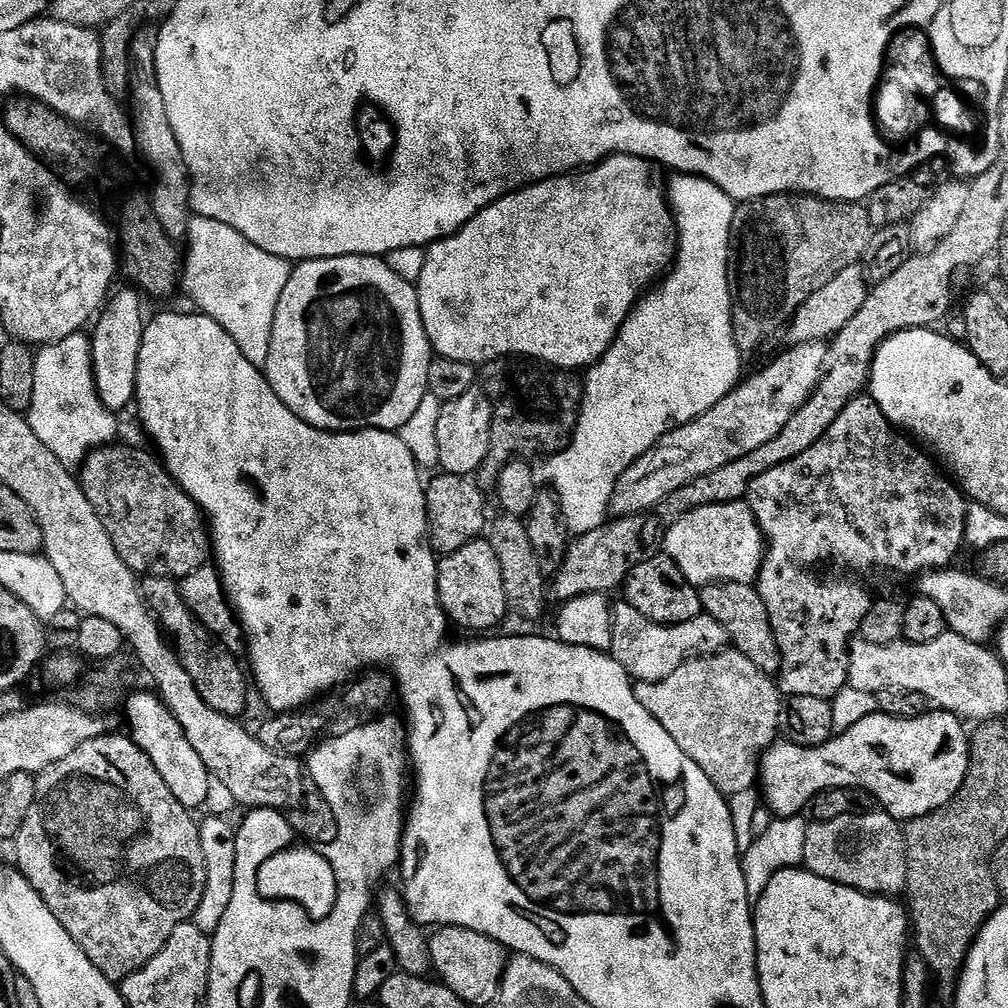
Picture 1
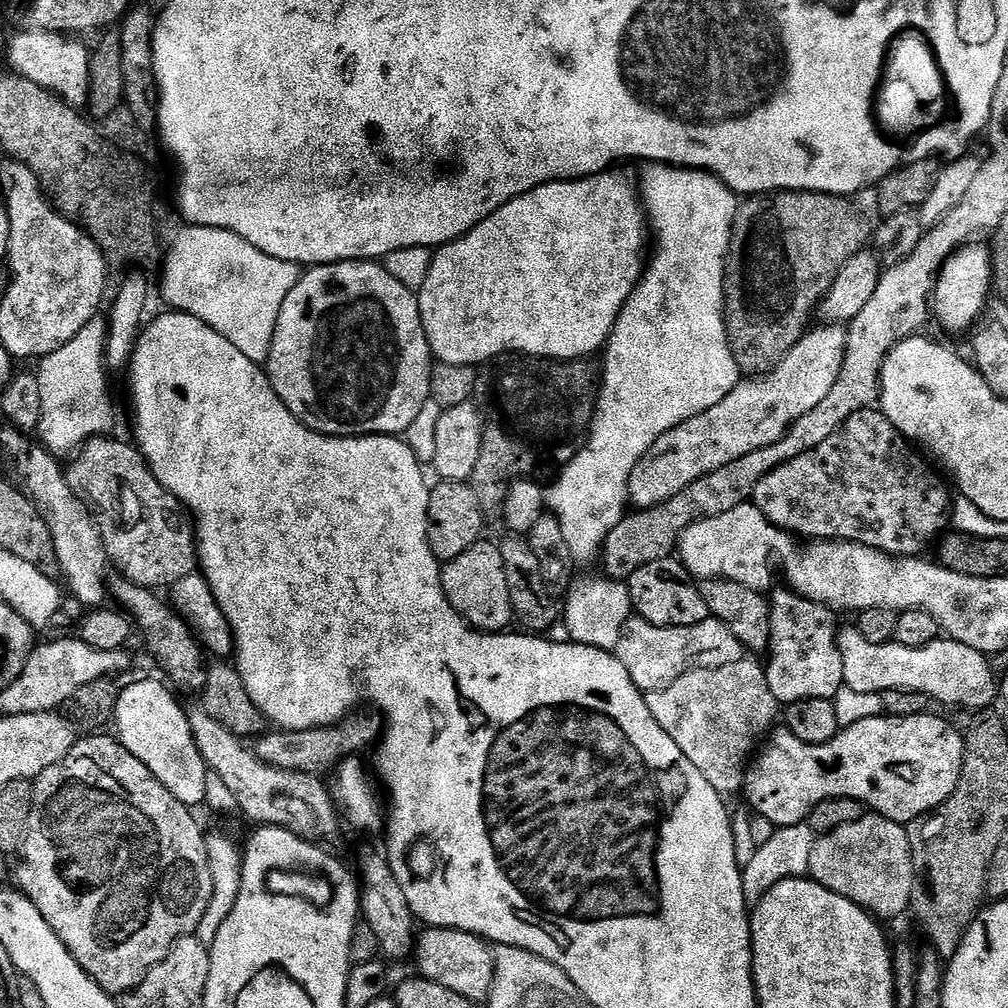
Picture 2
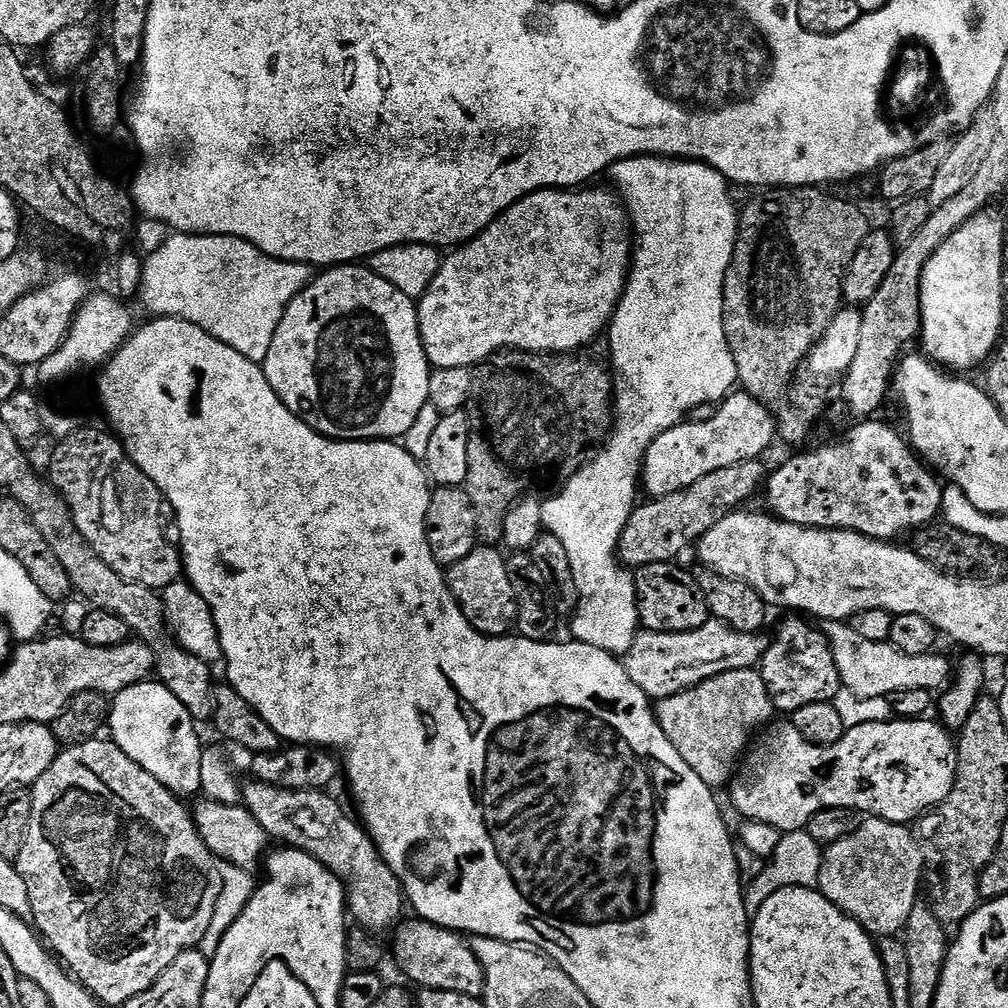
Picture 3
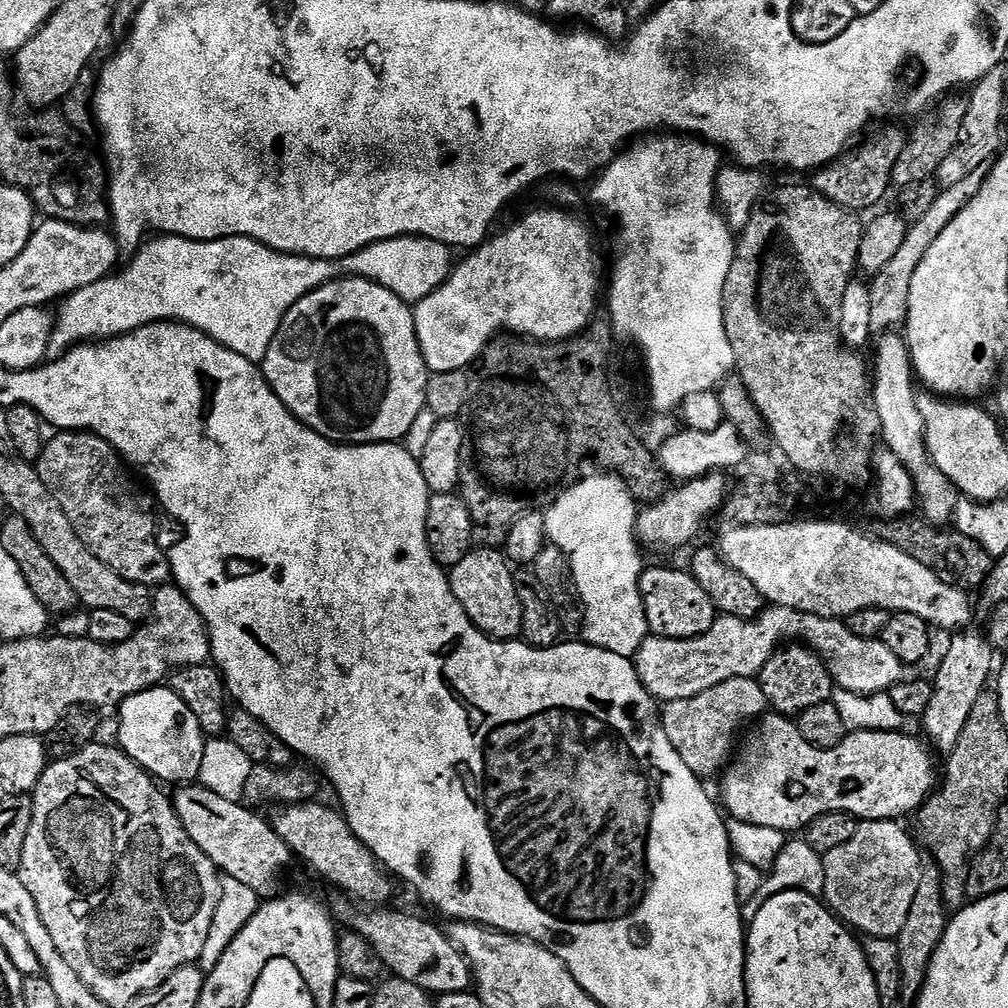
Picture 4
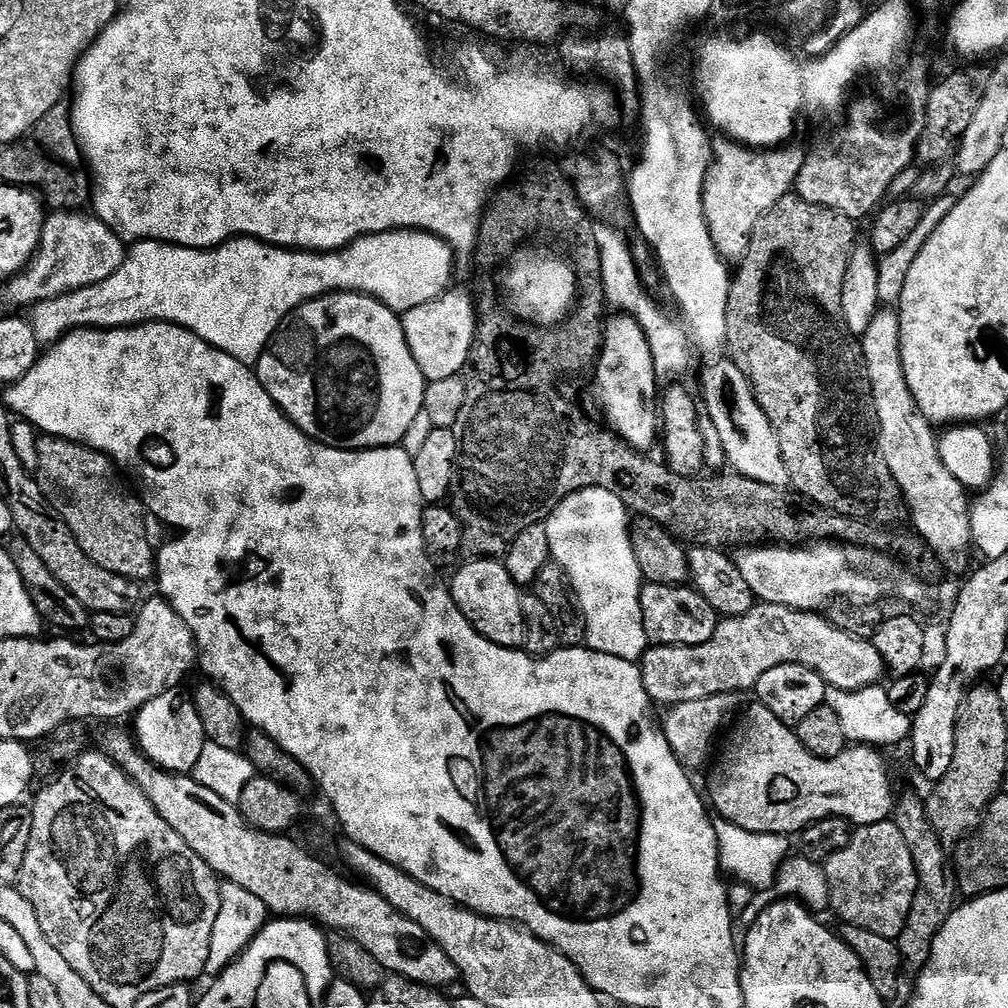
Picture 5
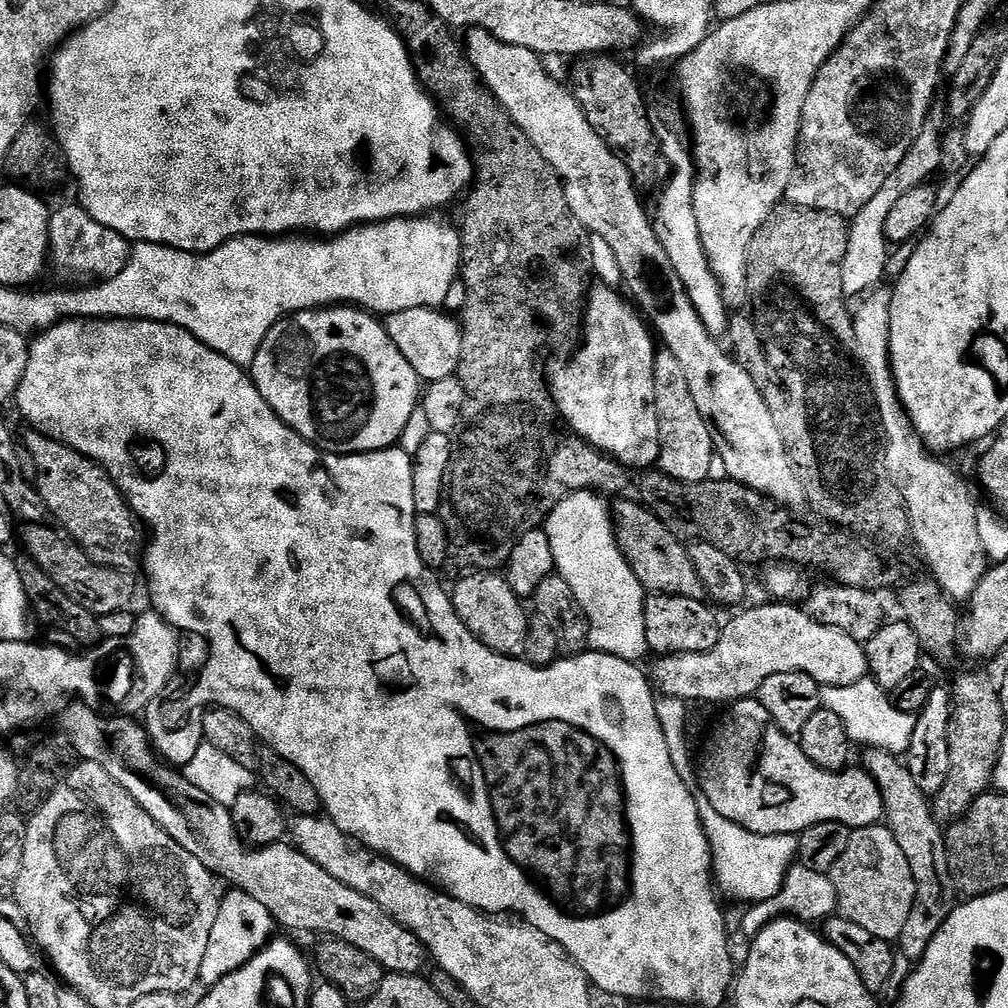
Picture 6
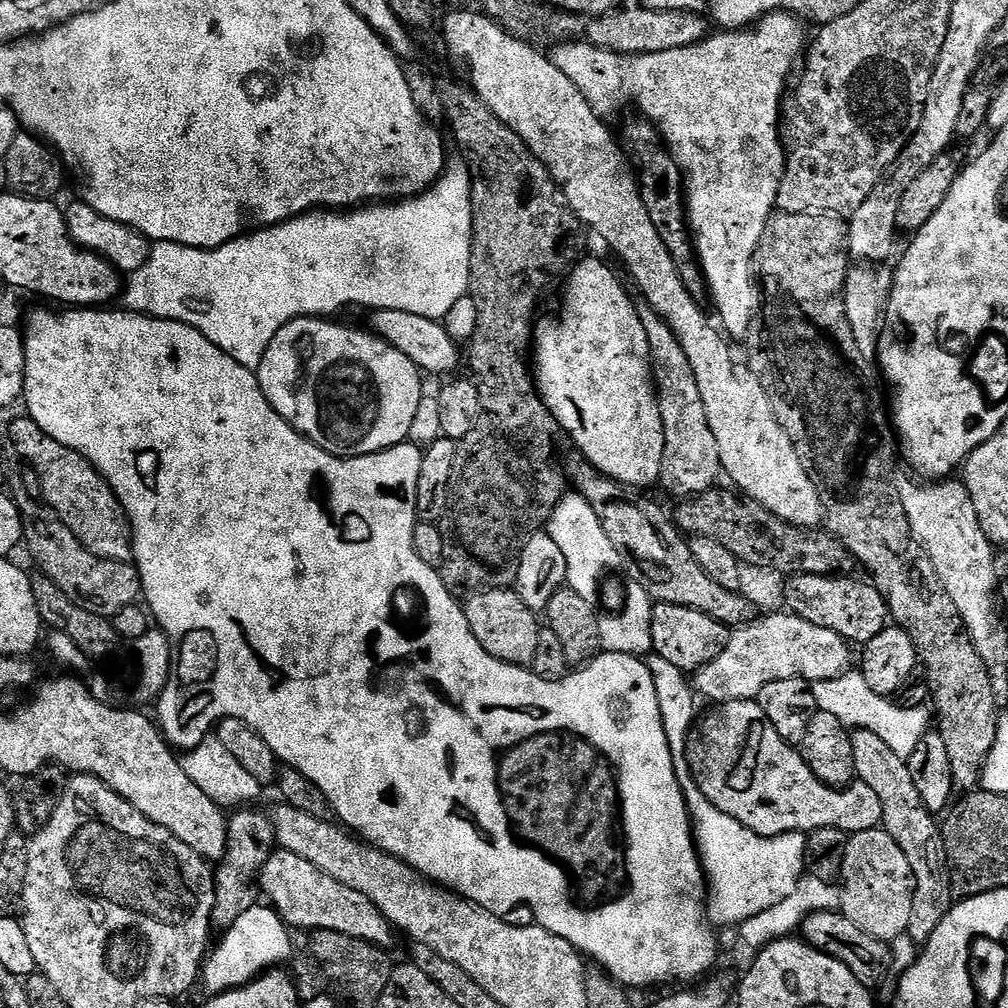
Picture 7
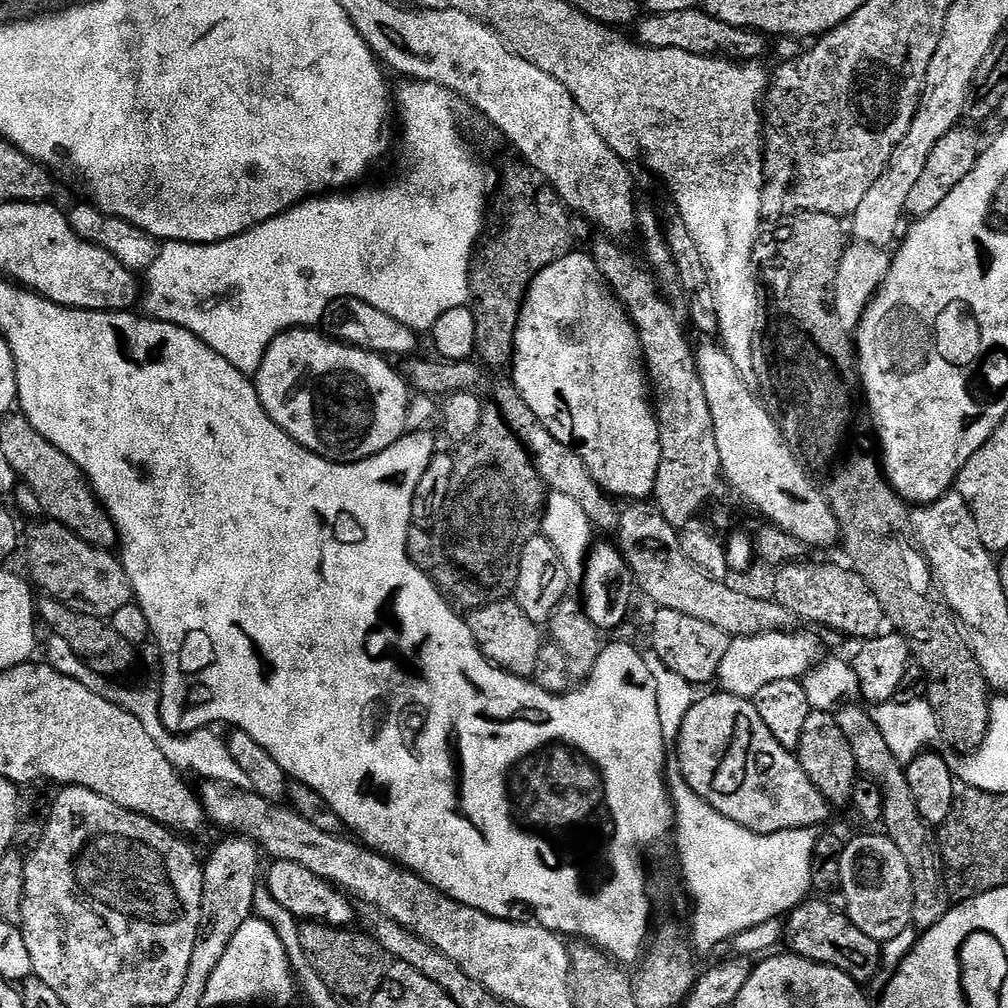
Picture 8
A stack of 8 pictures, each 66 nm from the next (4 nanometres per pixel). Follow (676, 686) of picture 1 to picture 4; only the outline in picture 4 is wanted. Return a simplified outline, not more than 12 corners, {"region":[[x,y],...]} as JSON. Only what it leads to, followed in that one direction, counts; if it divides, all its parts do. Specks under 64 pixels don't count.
{"region":[[730,678],[662,708],[695,776],[729,763],[765,715],[759,679]]}

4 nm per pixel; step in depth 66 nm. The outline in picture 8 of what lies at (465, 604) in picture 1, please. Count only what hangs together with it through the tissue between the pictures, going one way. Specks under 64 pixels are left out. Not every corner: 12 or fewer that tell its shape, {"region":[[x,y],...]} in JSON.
{"region":[[515,599],[467,613],[472,642],[511,676],[532,678],[541,625]]}

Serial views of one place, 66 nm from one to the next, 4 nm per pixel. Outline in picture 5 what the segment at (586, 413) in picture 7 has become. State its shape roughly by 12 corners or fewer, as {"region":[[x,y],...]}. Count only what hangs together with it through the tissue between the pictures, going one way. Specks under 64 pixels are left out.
{"region":[[612,314],[596,400],[645,454],[662,432],[658,373],[640,323]]}

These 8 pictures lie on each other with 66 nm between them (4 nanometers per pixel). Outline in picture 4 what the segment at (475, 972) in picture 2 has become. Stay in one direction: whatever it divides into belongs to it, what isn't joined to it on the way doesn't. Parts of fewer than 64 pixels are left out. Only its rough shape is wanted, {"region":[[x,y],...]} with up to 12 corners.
{"region":[[382,906],[330,911],[393,977],[441,996],[473,987],[447,931]]}

